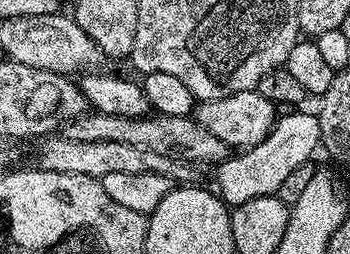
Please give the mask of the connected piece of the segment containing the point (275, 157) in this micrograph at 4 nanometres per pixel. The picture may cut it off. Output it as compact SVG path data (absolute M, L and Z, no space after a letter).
M293 109L282 114L277 126L267 133L263 141L259 141L259 145L230 154L216 168L216 190L230 208L243 205L243 201L255 201L255 197L276 195L279 185L283 185L283 181L287 181L295 169L314 158L312 155L321 147L321 126L316 114L308 115L301 110L305 109Z

